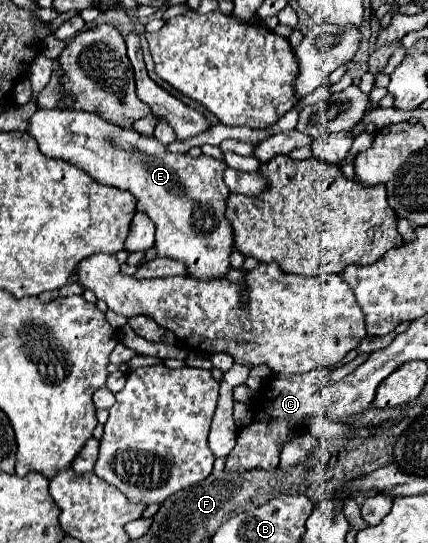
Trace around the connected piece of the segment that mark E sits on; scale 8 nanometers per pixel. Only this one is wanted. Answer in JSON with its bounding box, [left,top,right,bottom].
[30,109,234,279]

